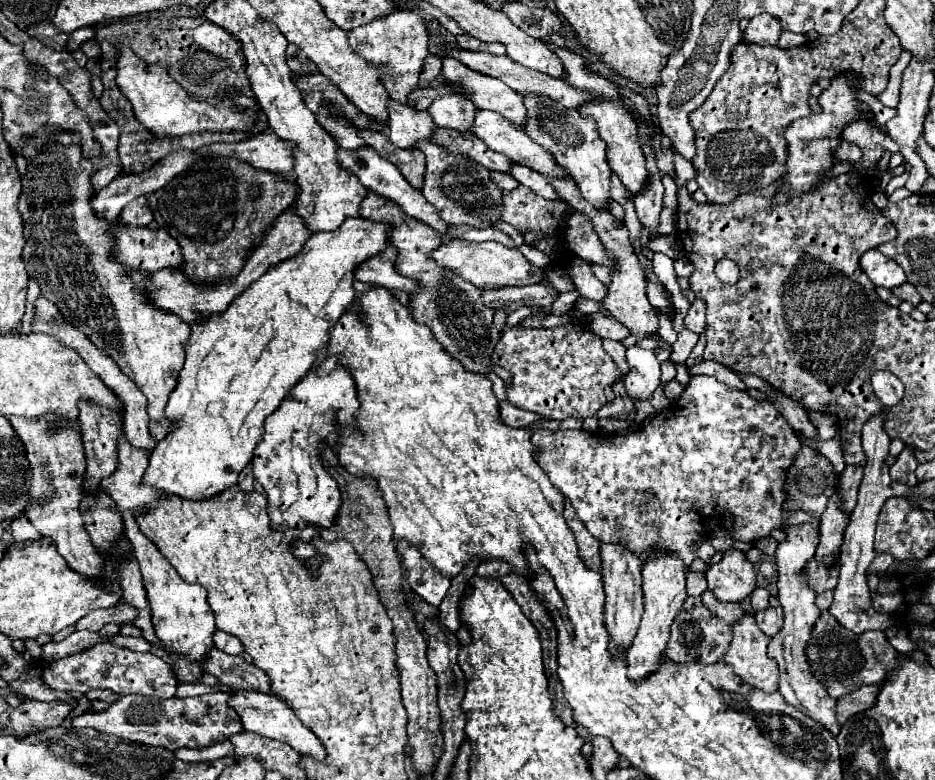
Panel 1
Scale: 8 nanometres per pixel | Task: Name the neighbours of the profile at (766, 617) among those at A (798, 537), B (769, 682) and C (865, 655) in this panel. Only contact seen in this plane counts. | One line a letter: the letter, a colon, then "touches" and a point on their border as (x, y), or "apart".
A: touches (781, 623)
B: touches (759, 627)
C: apart

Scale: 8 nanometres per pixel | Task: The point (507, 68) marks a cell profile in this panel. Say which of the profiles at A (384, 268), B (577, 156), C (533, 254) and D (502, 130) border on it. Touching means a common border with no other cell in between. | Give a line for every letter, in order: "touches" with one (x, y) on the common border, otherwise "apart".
A: apart
B: touches (551, 98)
C: apart
D: apart

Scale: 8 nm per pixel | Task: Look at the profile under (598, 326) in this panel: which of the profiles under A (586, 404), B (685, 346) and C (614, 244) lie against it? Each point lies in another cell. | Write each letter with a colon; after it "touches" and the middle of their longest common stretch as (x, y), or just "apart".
A: touches (593, 332)
B: apart
C: touches (624, 325)

